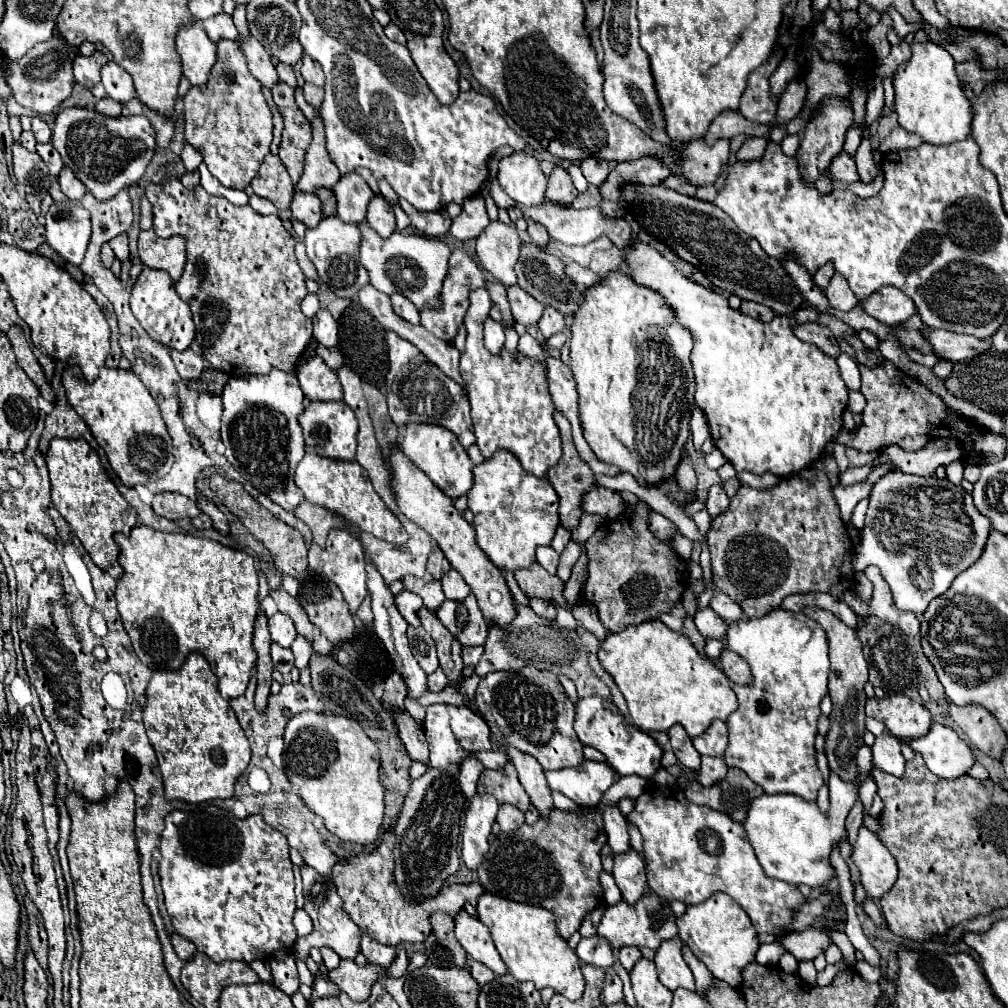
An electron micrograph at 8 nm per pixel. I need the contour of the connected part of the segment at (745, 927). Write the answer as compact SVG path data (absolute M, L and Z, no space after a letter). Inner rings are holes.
M714 892L706 902L690 906L684 916L676 918L678 936L684 944L694 952L694 956L706 964L706 968L720 980L738 986L742 980L742 970L746 964L754 962L754 954L758 950L756 932L742 912L742 908L722 892Z

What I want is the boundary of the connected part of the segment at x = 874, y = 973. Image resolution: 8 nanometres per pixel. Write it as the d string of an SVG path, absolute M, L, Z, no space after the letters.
M862 960L862 962L856 962L856 966L854 966L854 970L866 980L866 982L878 982L880 980L880 968L874 968L874 966L870 966L866 960Z

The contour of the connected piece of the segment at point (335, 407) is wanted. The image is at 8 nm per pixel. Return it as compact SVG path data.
M310 402L304 412L298 416L298 422L304 430L304 440L306 440L306 450L316 452L324 458L336 458L336 460L354 460L356 456L356 432L358 432L358 422L348 408L348 404L340 402Z

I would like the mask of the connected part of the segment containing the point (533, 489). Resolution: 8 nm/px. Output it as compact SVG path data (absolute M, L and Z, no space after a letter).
M508 450L474 466L474 486L466 494L468 508L474 512L476 544L500 568L516 572L536 562L536 546L550 546L558 526L558 496L546 478L536 478L520 466Z

